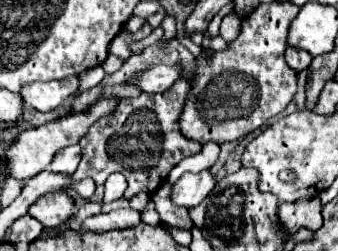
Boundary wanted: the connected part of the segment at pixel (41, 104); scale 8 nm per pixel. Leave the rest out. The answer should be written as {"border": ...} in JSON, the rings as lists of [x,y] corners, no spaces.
{"border":[[[76,75],[60,81],[48,81],[48,83],[28,83],[22,87],[20,95],[26,105],[38,109],[38,111],[52,111],[60,107],[70,95],[74,95],[80,87],[80,79]]]}

